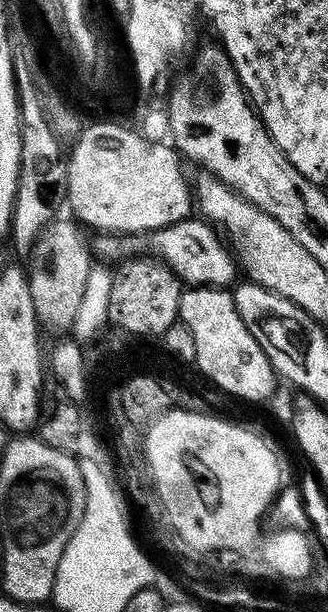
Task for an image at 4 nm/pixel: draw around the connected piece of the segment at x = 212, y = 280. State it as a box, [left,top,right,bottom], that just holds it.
[151,217,238,288]

